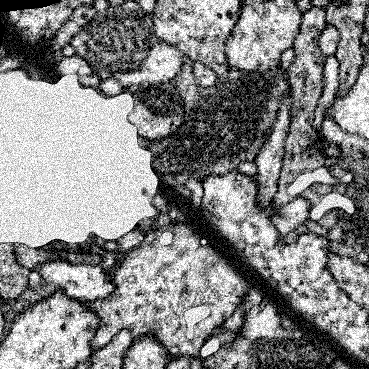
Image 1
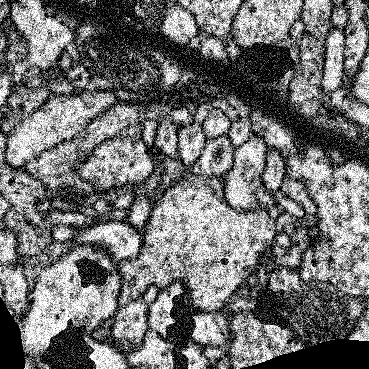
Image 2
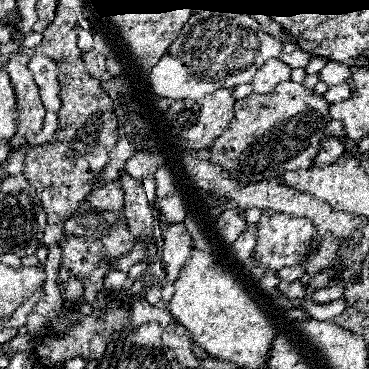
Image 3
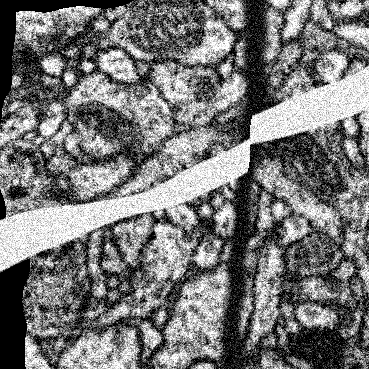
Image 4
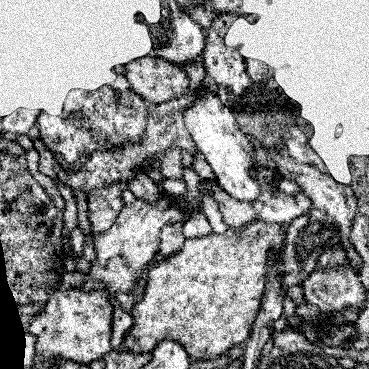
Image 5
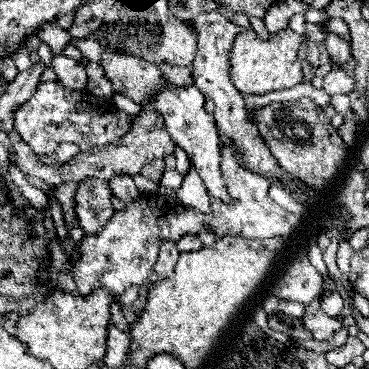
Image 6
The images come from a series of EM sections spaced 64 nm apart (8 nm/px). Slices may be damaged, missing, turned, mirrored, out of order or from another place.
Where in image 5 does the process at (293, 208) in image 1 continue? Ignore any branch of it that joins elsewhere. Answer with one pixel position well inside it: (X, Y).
(277, 208)

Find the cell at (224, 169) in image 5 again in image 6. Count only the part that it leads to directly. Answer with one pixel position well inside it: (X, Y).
(195, 130)

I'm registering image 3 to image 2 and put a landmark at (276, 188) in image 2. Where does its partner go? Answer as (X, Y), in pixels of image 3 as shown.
(173, 266)

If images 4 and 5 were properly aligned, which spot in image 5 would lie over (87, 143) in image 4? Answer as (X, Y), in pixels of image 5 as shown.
(71, 149)

